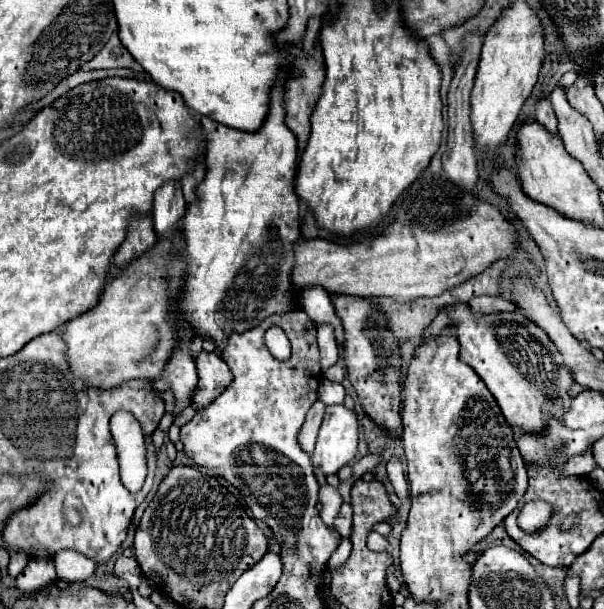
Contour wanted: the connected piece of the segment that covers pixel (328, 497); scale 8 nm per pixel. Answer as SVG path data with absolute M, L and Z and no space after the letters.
M322 486L320 488L320 502L322 502L322 512L320 512L320 518L322 522L334 530L334 518L338 516L340 512L340 496L336 496L336 492L332 492L332 486Z

